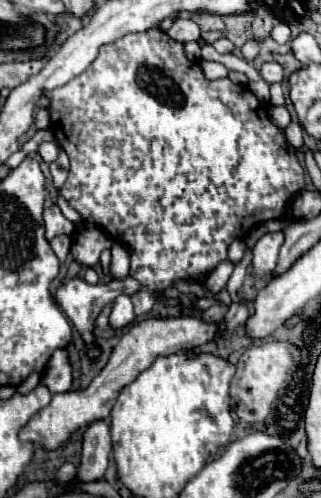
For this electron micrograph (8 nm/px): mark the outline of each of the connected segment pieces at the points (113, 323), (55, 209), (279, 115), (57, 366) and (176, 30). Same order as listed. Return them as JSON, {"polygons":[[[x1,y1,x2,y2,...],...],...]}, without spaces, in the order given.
{"polygons":[[[117,296,117,300,113,302,113,312,109,316,109,326,113,330,119,330,119,328,125,328,133,322,133,304,131,304,131,298,129,296]],[[55,204,51,208,45,208,43,218,45,218,45,236,47,236,47,240,51,240,57,234,69,234,69,236,73,236,75,230,77,230,77,226,73,222,69,222,61,214,59,206,55,206]],[[269,106,269,116,271,120,279,126,279,128,287,128,291,116,289,116,289,110,285,106]],[[55,350,49,366,41,376,41,384,47,386,51,392,69,392,71,378,73,378,73,368,69,350]],[[175,18,175,24,167,34,177,42,189,42,199,38,199,26,191,18]]]}

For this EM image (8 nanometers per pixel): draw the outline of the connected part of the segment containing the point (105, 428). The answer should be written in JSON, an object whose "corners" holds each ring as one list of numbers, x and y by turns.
{"corners":[[105,420,91,422,83,434,83,454,79,468,79,482,99,480,109,464,111,452,111,428]]}

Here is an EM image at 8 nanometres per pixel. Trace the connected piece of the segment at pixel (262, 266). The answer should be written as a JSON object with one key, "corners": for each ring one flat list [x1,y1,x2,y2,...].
{"corners":[[269,232,257,240,253,248,253,272,257,278,265,278,275,268,283,240,283,232]]}

